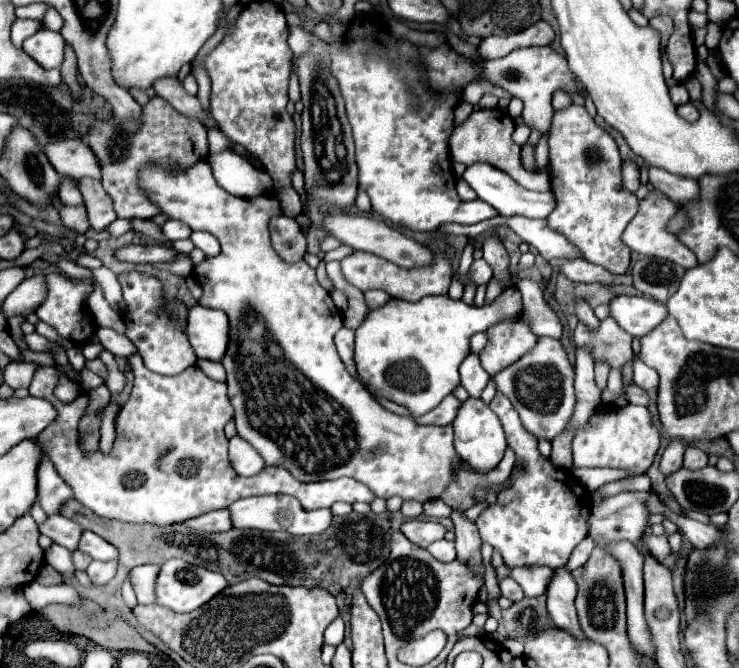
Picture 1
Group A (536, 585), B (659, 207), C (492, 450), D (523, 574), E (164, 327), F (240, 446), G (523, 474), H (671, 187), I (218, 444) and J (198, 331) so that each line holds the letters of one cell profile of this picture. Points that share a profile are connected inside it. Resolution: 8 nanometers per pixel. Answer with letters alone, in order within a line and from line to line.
A D
B
C
E
F
G
H
I
J

